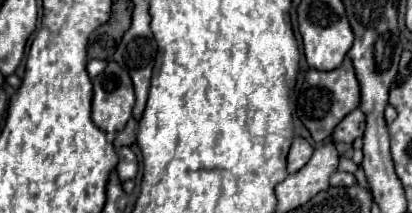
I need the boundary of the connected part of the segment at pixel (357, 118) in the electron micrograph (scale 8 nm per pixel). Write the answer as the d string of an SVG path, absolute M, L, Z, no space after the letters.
M356 108L338 124L338 128L334 130L334 140L354 142L364 134L364 130L366 130L366 114L360 108Z

